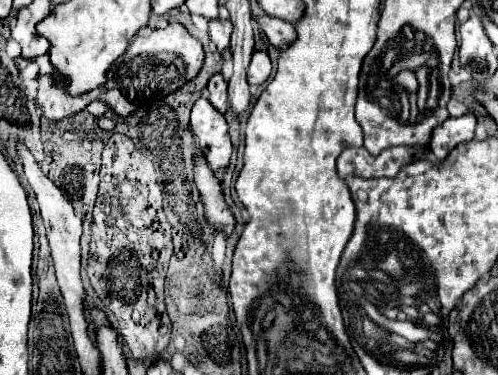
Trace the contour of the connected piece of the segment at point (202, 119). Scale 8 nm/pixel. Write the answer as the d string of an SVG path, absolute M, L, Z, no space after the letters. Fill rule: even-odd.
M200 97L192 107L188 127L196 139L198 151L206 157L210 169L226 169L230 165L232 141L224 115L220 115L208 99Z

